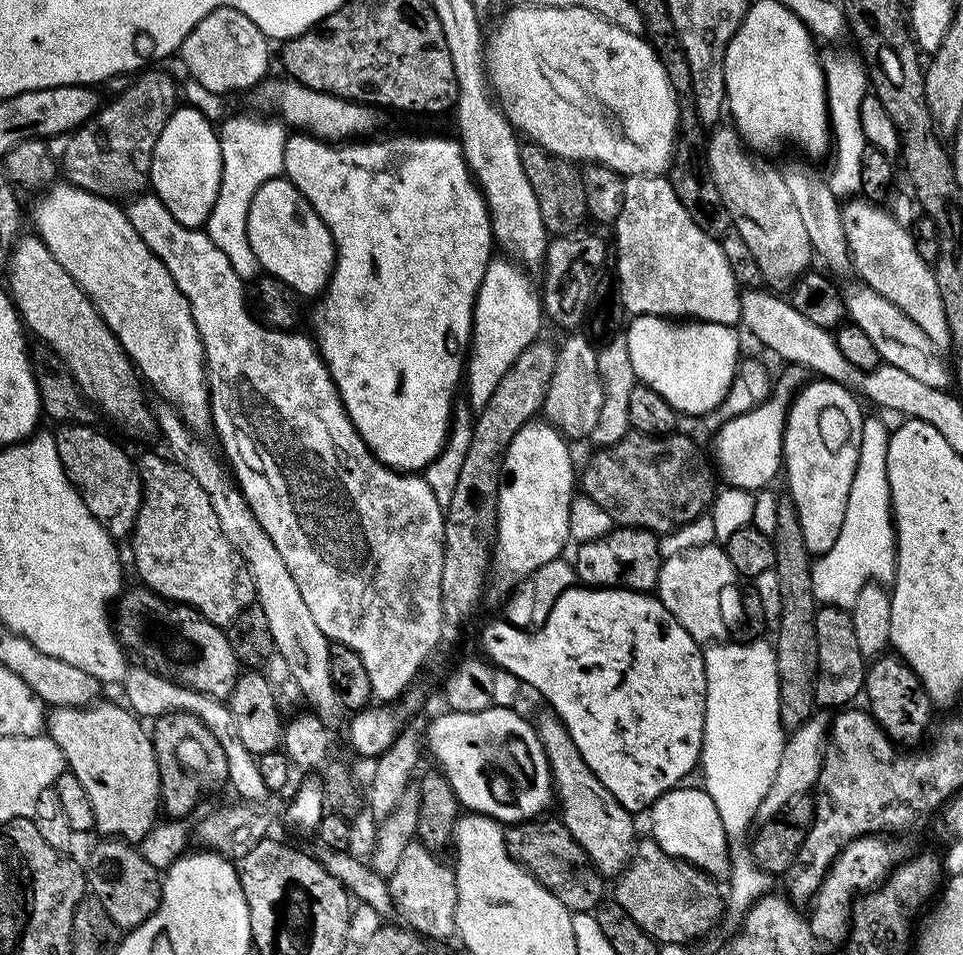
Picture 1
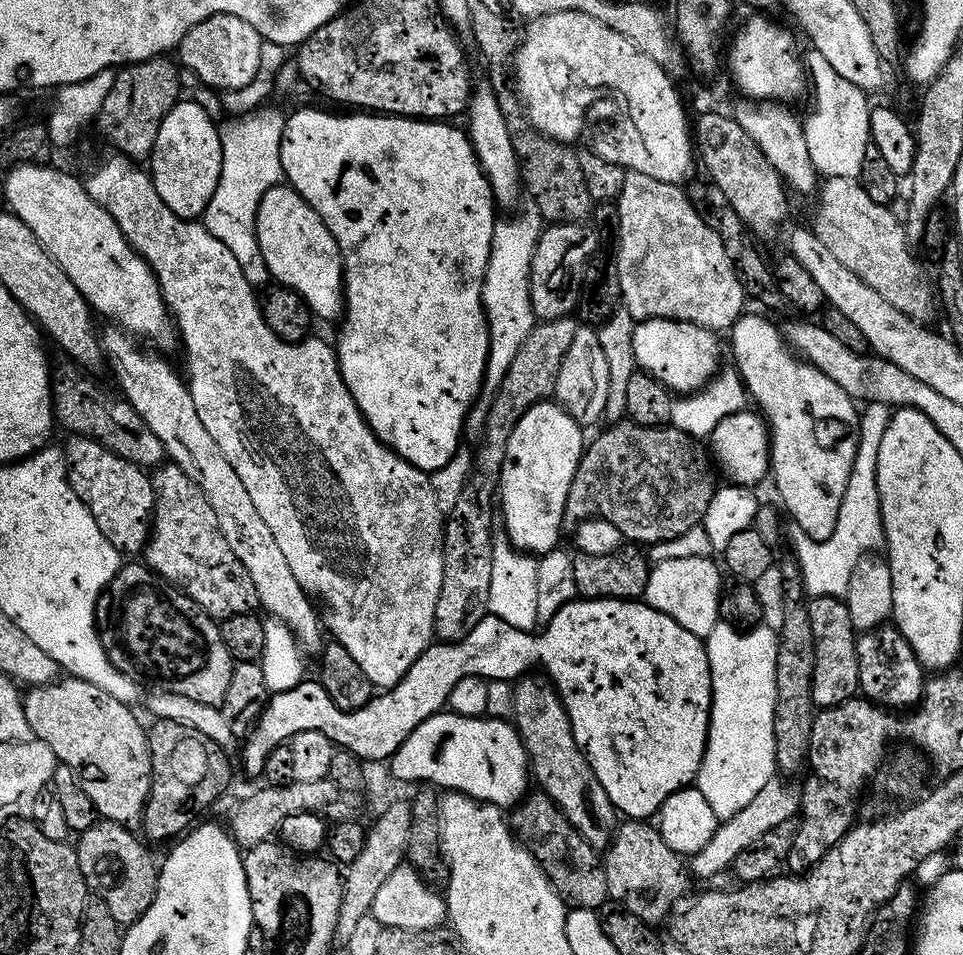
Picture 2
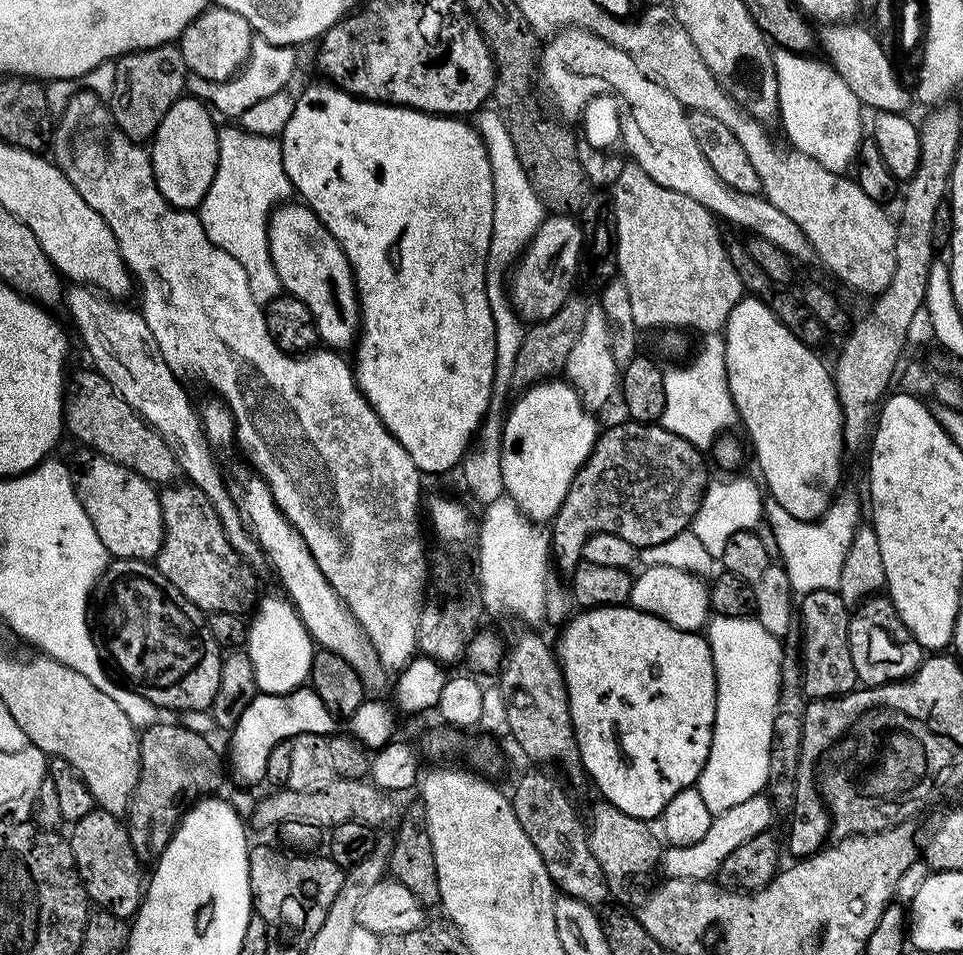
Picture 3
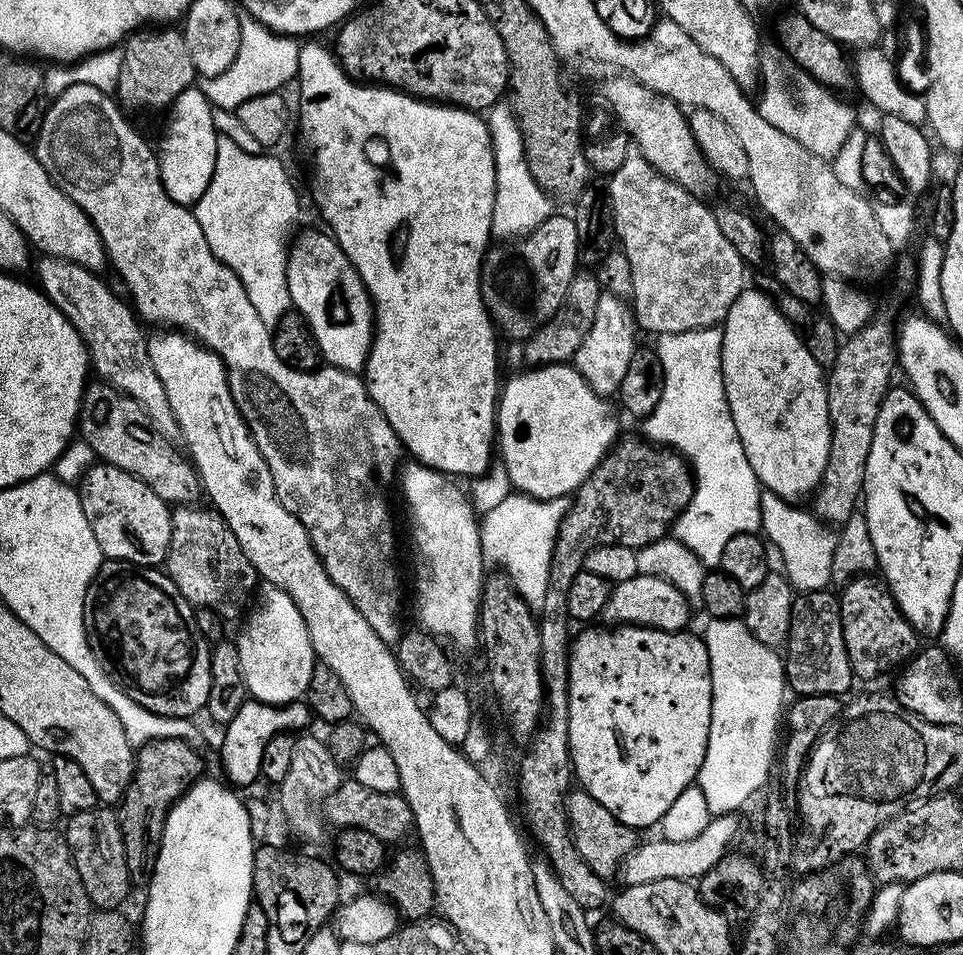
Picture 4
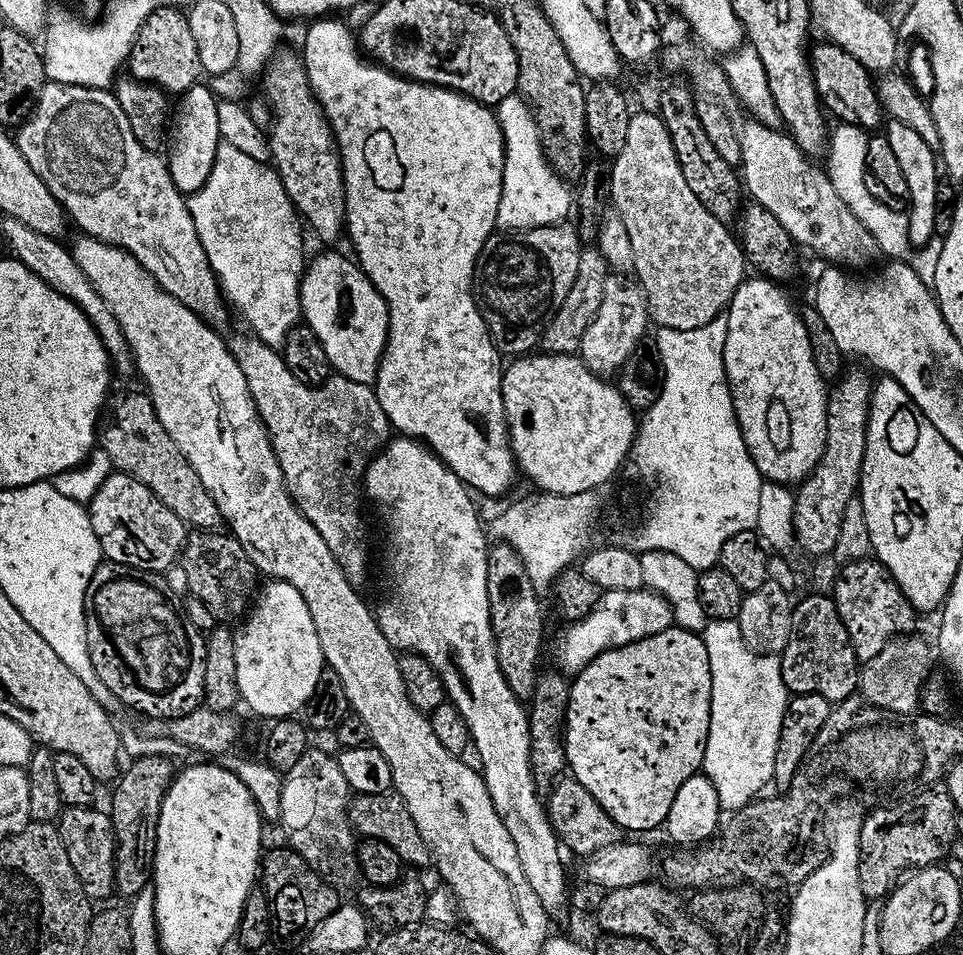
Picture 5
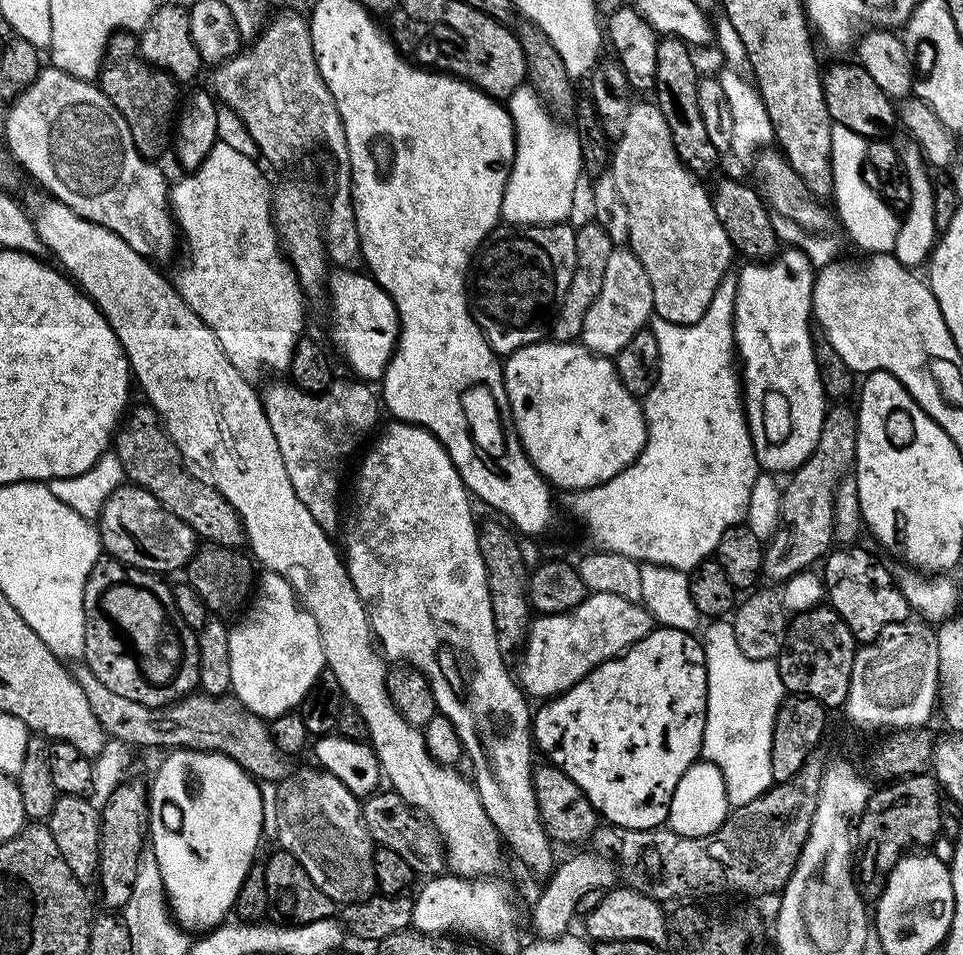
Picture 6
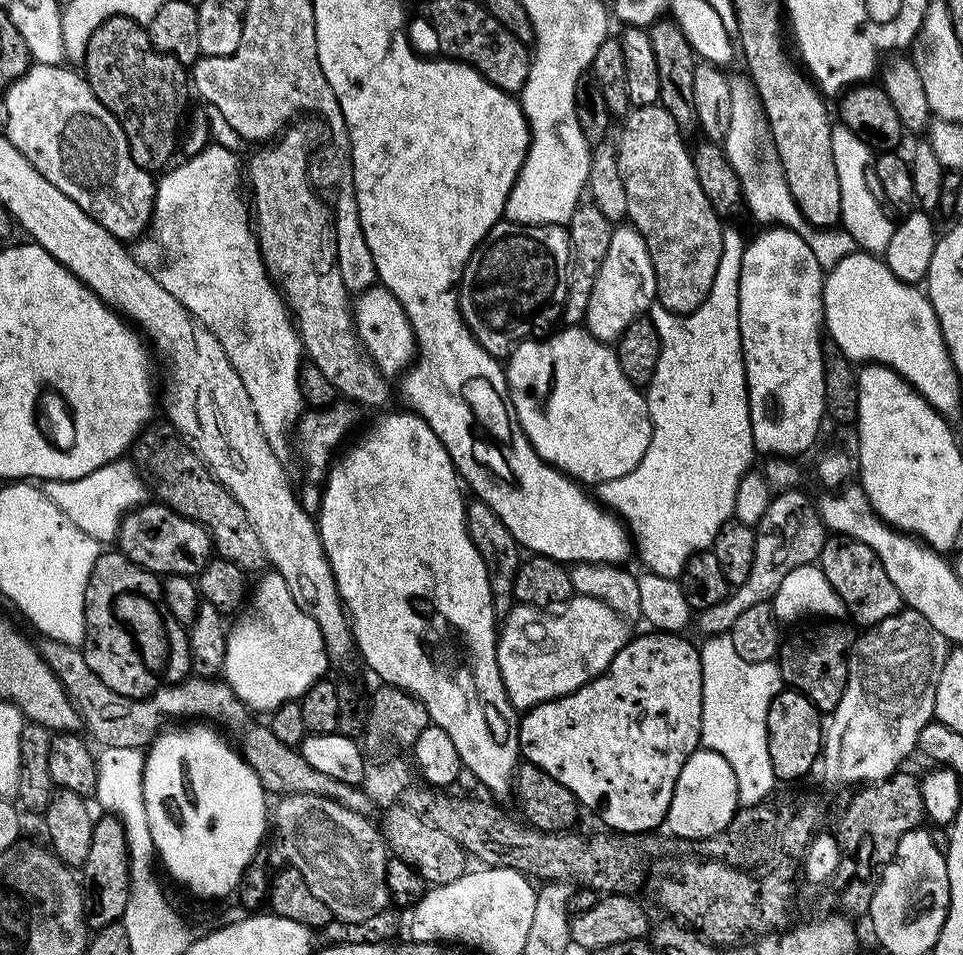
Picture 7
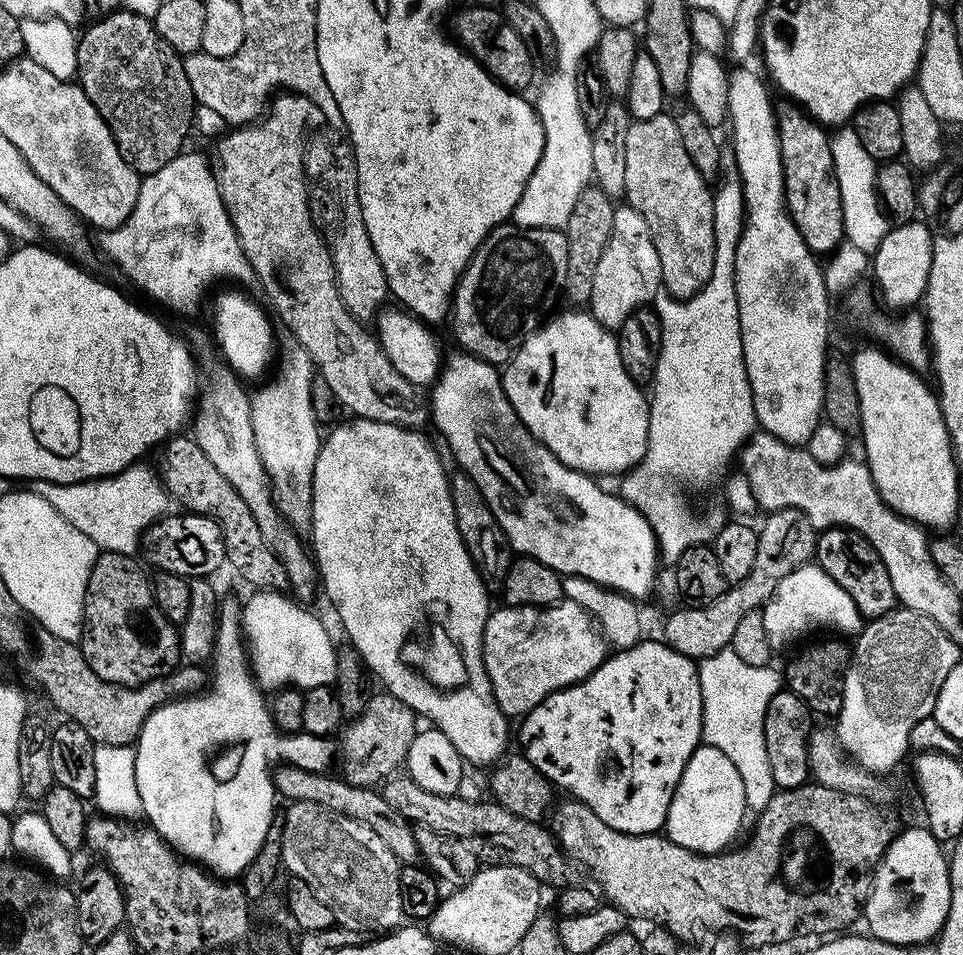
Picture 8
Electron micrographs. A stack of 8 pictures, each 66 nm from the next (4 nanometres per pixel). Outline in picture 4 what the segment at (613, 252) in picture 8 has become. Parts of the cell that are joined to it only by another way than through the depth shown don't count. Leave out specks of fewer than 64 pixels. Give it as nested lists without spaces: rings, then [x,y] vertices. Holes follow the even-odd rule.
[[[601,294],[594,314],[594,326],[590,326],[590,334],[582,338],[582,346],[578,346],[574,357],[574,367],[598,395],[612,398],[619,393],[622,378],[626,378],[626,366],[630,366],[630,358],[638,347],[636,332],[638,325],[631,307],[621,297]]]

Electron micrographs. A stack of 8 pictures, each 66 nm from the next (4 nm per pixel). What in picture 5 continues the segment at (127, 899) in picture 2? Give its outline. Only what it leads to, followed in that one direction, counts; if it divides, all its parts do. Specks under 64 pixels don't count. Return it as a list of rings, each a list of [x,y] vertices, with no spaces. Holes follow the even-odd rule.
[[[100,806],[90,808],[65,807],[58,817],[60,836],[64,839],[66,854],[70,854],[70,866],[74,866],[74,874],[78,874],[78,882],[82,882],[82,890],[93,902],[104,900],[113,895],[114,866],[116,865],[116,839],[112,833],[112,817]]]

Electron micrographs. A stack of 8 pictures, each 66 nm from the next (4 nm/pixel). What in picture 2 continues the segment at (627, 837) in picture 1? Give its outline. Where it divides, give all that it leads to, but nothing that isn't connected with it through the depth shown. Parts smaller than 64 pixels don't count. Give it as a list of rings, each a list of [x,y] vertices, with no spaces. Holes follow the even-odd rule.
[[[535,675],[525,676],[528,676],[525,680],[515,681],[510,720],[528,752],[531,775],[535,783],[536,780],[540,783],[537,784],[539,791],[546,793],[558,805],[562,814],[566,814],[570,826],[578,830],[591,848],[607,849],[610,833],[618,824],[616,808],[606,790],[602,790],[602,782],[598,782],[590,762],[584,757],[584,751],[578,746],[570,718],[556,689],[543,679],[535,680],[532,677]]]

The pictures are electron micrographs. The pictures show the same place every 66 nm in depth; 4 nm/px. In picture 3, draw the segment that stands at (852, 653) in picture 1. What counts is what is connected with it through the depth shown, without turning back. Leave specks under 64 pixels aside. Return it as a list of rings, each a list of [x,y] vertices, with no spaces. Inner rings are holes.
[[[814,590],[812,593],[801,595],[798,600],[798,632],[800,628],[800,648],[798,647],[798,655],[802,661],[800,665],[800,685],[804,687],[804,695],[809,701],[813,700],[829,700],[832,696],[845,696],[848,692],[855,692],[858,688],[856,679],[856,671],[854,670],[854,658],[850,658],[850,642],[848,641],[848,618],[850,608],[842,600],[838,591]]]

